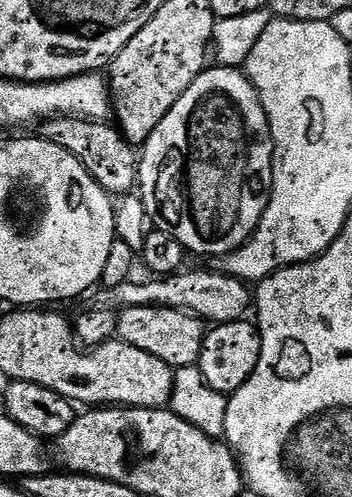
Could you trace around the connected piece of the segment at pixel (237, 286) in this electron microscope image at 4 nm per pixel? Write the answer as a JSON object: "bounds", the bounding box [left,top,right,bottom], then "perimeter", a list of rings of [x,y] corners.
{"bounds":[98,269,253,326],"perimeter":[[[197,269],[193,273],[187,273],[188,271],[179,271],[176,272],[174,275],[163,275],[160,276],[158,279],[151,279],[155,281],[143,281],[138,285],[135,282],[135,279],[130,279],[124,282],[121,286],[115,286],[112,289],[104,288],[102,290],[102,294],[99,297],[98,304],[103,307],[122,307],[123,309],[128,309],[129,307],[145,307],[146,305],[160,305],[161,307],[169,307],[170,309],[183,309],[186,313],[193,313],[196,317],[202,319],[204,322],[207,323],[214,323],[216,326],[218,325],[225,325],[229,324],[232,321],[241,321],[244,320],[248,316],[247,312],[250,314],[253,309],[253,289],[248,282],[242,281],[241,279],[237,279],[236,277],[230,277],[228,273],[220,273],[218,271],[212,271],[210,273],[207,269]]]}

